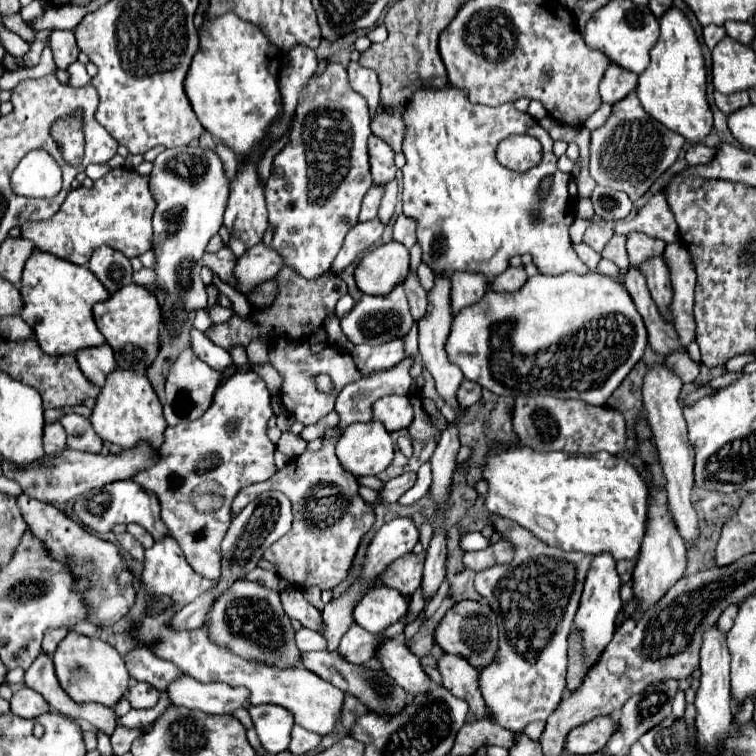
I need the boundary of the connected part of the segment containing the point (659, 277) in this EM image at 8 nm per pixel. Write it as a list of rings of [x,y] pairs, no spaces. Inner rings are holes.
[[[663,255],[645,259],[643,263],[631,265],[631,267],[639,269],[639,271],[645,275],[645,281],[647,281],[647,287],[649,287],[649,291],[651,291],[653,301],[657,303],[657,307],[659,307],[663,319],[665,319],[667,323],[671,323],[669,305],[671,305],[673,289],[671,289],[671,279],[669,279],[667,261],[663,261]]]

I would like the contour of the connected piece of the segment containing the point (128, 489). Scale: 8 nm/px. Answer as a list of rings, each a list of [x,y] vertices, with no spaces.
[[[115,481],[115,483],[103,485],[101,489],[91,489],[91,491],[83,493],[81,497],[75,499],[73,513],[77,515],[77,519],[83,525],[87,525],[89,529],[93,529],[97,533],[109,533],[115,525],[139,523],[141,527],[145,527],[153,535],[155,541],[159,541],[159,539],[169,535],[169,529],[165,527],[165,523],[159,517],[159,501],[157,501],[157,497],[153,493],[147,493],[145,489],[141,489],[133,481]]]

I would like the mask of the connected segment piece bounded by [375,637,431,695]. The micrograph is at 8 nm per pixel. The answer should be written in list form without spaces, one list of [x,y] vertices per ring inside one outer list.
[[[403,637],[383,641],[379,647],[375,659],[379,659],[383,671],[387,671],[399,687],[411,695],[425,693],[431,687],[431,679],[423,673],[421,661],[403,645]]]

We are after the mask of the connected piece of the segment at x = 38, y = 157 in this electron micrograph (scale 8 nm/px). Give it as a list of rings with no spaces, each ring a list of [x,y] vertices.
[[[33,149],[13,171],[11,187],[25,197],[55,197],[61,191],[61,169],[47,151]]]

